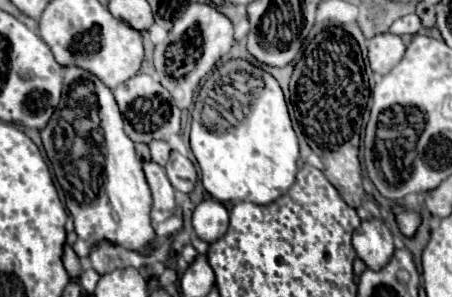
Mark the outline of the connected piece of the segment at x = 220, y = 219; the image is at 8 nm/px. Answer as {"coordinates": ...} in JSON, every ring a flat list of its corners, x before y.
{"coordinates":[[208,198,200,202,192,216,192,226,196,234,206,242,216,242,228,230,228,210,222,202]]}

